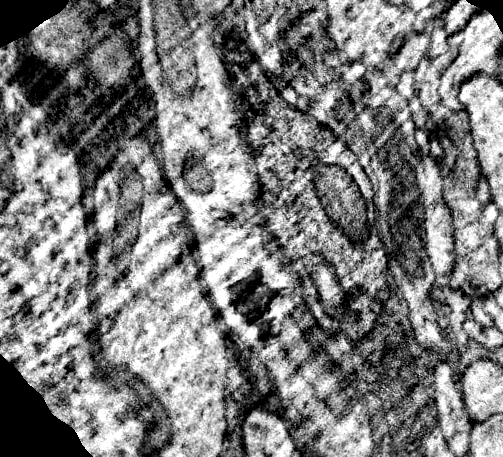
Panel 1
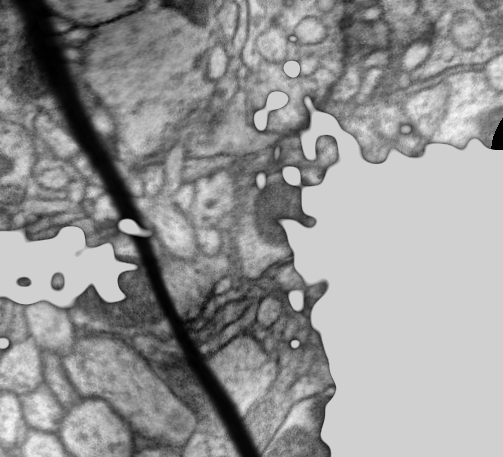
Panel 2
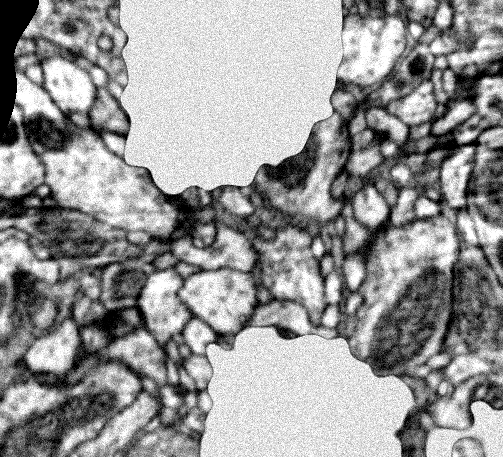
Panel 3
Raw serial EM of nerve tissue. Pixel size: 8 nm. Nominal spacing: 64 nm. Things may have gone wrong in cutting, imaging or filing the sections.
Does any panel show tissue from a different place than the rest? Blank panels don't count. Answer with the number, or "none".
1

